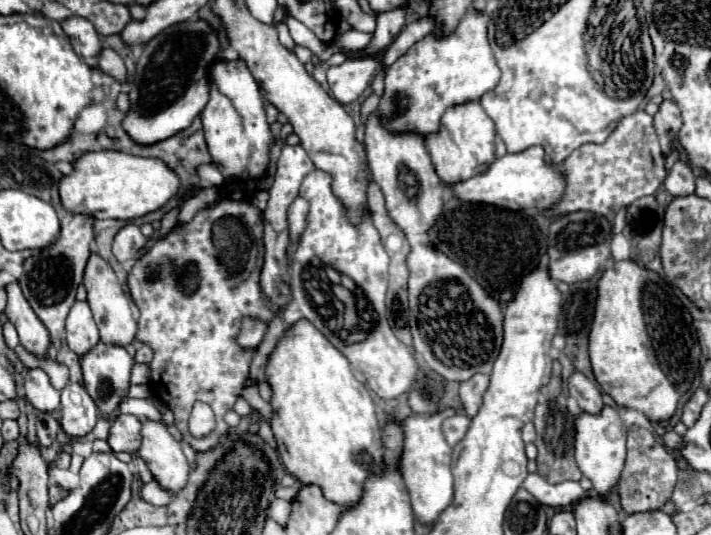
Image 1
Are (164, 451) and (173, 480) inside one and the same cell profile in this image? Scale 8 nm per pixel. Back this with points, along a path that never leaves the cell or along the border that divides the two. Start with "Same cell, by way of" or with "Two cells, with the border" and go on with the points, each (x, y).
Same cell, by way of (174, 480)

